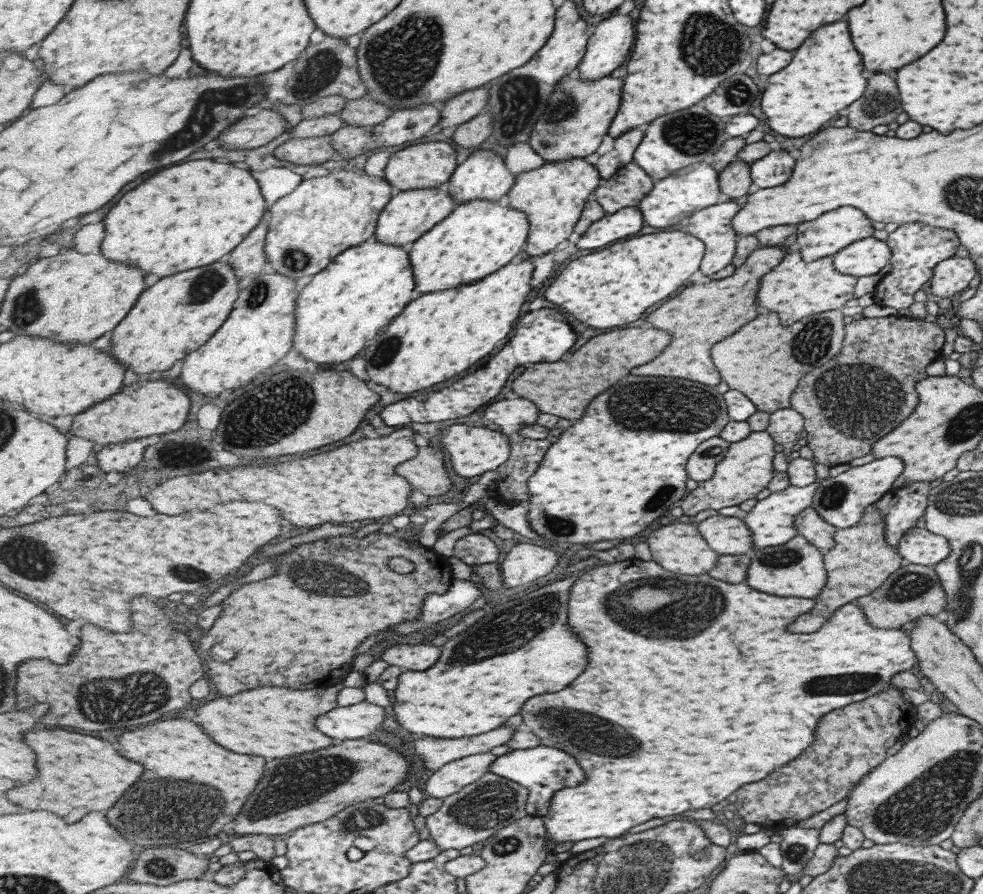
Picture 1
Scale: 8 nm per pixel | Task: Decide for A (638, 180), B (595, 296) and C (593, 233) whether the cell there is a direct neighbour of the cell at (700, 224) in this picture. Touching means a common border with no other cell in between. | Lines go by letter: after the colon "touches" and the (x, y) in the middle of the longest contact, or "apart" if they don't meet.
A: apart
B: touches (699, 238)
C: apart

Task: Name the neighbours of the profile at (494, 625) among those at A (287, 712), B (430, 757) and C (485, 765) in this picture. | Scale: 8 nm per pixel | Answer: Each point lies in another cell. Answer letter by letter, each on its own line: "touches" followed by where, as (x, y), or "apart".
A: apart
B: touches (461, 737)
C: apart

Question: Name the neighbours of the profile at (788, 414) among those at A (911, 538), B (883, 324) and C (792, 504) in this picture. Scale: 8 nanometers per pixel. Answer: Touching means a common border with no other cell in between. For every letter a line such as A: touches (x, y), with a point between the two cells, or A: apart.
A: apart
B: touches (799, 414)
C: apart

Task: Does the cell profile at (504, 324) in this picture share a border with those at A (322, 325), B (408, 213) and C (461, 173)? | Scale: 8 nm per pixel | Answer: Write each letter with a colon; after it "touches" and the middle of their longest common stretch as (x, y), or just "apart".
A: touches (392, 321)
B: apart
C: apart

